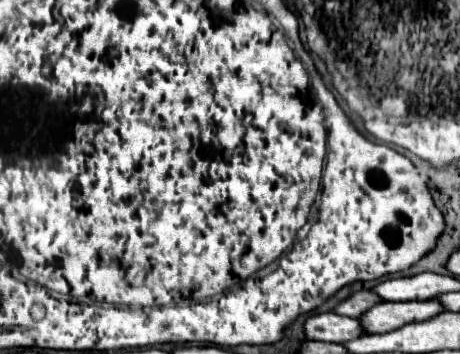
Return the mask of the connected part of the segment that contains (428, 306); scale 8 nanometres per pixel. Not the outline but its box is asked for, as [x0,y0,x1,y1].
[360,300,444,334]

